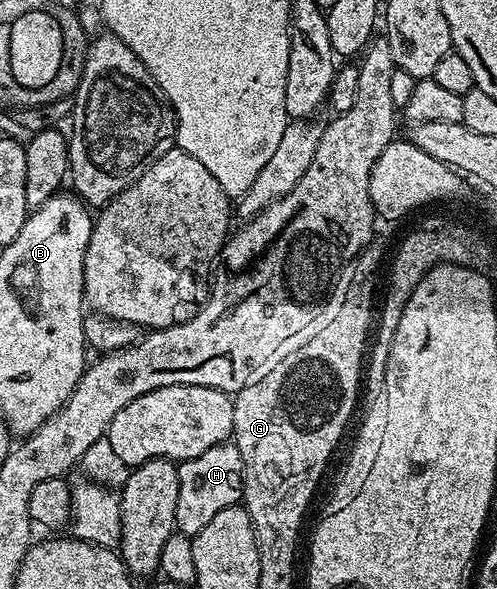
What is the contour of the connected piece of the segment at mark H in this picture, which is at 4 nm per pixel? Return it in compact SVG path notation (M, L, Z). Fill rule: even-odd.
M228 441L205 449L201 457L184 459L178 464L179 480L177 481L177 517L175 530L180 535L196 536L221 513L221 509L236 506L243 497L243 466L241 453Z

